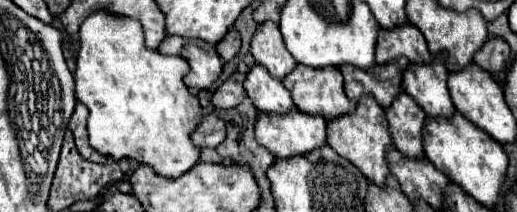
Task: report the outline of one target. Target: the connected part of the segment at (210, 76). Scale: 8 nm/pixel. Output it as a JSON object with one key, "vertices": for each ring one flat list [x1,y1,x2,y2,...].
{"vertices":[[167,36,163,44,159,44,157,52,181,56,189,62,189,74,185,78,185,84,191,90,209,88,219,78,221,68,223,68,223,62,219,54,215,52,215,46,203,40,195,40,195,38]]}

